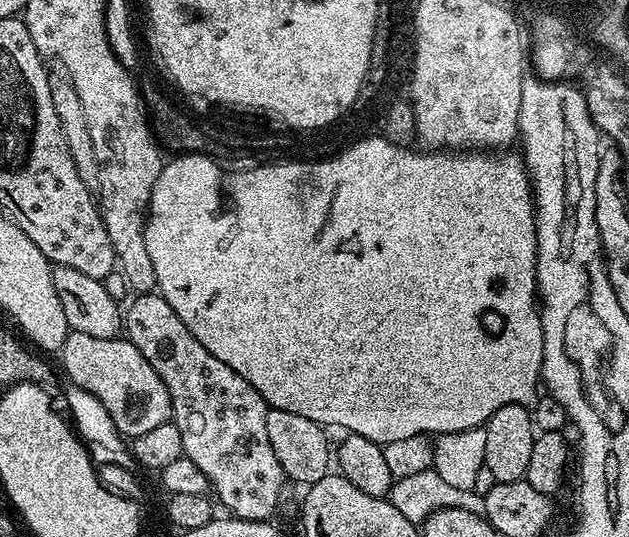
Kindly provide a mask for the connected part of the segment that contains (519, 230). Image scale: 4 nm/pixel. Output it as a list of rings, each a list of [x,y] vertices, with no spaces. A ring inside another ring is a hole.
[[[377,147],[377,151],[359,151],[359,149],[353,149],[353,150],[352,150],[352,151],[351,151],[351,154],[350,154],[350,155],[348,155],[348,156],[347,156],[347,157],[343,157],[343,165],[309,165],[309,167],[311,167],[311,173],[301,173],[301,171],[297,171],[297,165],[295,165],[295,171],[293,171],[293,173],[289,173],[289,169],[287,169],[287,168],[286,168],[286,167],[283,167],[283,166],[281,166],[281,167],[280,167],[280,168],[279,168],[279,169],[278,169],[278,171],[274,171],[274,169],[272,169],[272,167],[271,167],[271,166],[270,166],[270,164],[269,164],[269,163],[262,163],[262,165],[259,165],[259,166],[257,166],[257,167],[256,167],[256,169],[251,169],[251,170],[249,170],[249,171],[248,171],[248,173],[243,173],[243,174],[241,174],[241,175],[240,175],[240,177],[235,177],[235,178],[233,178],[233,179],[232,179],[232,181],[231,181],[231,182],[229,182],[229,183],[228,183],[228,185],[223,185],[223,173],[222,173],[222,171],[221,171],[221,170],[219,170],[219,165],[218,165],[218,163],[217,163],[217,162],[215,162],[215,161],[214,161],[214,159],[213,159],[213,158],[214,158],[214,156],[211,156],[211,155],[204,155],[204,154],[201,154],[201,153],[184,153],[184,154],[182,154],[182,155],[175,155],[175,156],[172,156],[172,157],[171,157],[171,158],[170,158],[170,159],[171,159],[171,160],[172,160],[172,161],[170,161],[170,160],[168,160],[168,161],[167,161],[167,162],[166,162],[166,164],[164,164],[164,166],[163,166],[163,170],[161,170],[161,171],[160,171],[160,172],[159,172],[159,174],[158,174],[158,175],[157,175],[157,183],[153,183],[153,191],[152,191],[152,192],[151,192],[151,203],[150,203],[150,206],[149,206],[149,212],[148,212],[148,215],[147,215],[147,219],[146,219],[146,221],[144,221],[144,222],[143,222],[143,234],[144,234],[144,235],[145,235],[145,248],[146,248],[146,249],[147,249],[147,250],[149,250],[149,260],[150,260],[150,261],[152,261],[152,263],[153,263],[153,275],[154,275],[154,276],[155,276],[155,289],[156,289],[156,290],[157,290],[157,292],[158,292],[158,293],[159,293],[159,294],[160,294],[160,295],[162,295],[162,296],[163,296],[163,298],[164,298],[164,299],[165,299],[165,303],[169,303],[169,307],[173,307],[173,311],[174,311],[174,312],[175,312],[175,314],[176,314],[176,315],[177,315],[177,319],[181,319],[181,323],[185,323],[185,327],[189,327],[189,331],[193,331],[193,335],[194,335],[194,336],[195,336],[195,338],[196,338],[196,339],[197,339],[197,343],[201,343],[201,347],[205,347],[205,348],[206,348],[206,349],[207,349],[207,350],[209,350],[209,352],[211,352],[211,353],[212,353],[212,354],[213,354],[213,355],[217,355],[217,359],[221,359],[221,363],[225,363],[225,364],[226,364],[226,365],[228,365],[228,366],[229,366],[229,367],[233,367],[233,371],[237,371],[237,375],[241,375],[241,379],[245,379],[245,380],[246,380],[246,381],[247,381],[247,382],[249,382],[249,383],[250,383],[250,385],[252,385],[252,387],[254,387],[254,389],[256,389],[256,390],[257,390],[257,392],[259,392],[259,393],[260,393],[260,394],[261,394],[261,395],[262,395],[262,397],[264,397],[264,398],[265,398],[265,400],[266,400],[266,401],[267,401],[267,403],[268,403],[268,406],[270,406],[270,408],[273,408],[273,409],[280,409],[280,410],[281,410],[281,411],[293,411],[293,415],[305,415],[305,419],[313,419],[313,420],[314,420],[314,421],[315,421],[315,422],[317,422],[317,424],[319,424],[319,425],[321,425],[321,426],[324,426],[324,427],[330,427],[330,425],[340,425],[340,427],[341,427],[341,428],[343,428],[343,431],[346,431],[346,432],[347,432],[347,433],[356,433],[356,434],[357,434],[357,435],[361,435],[361,436],[362,436],[362,437],[364,437],[364,438],[365,438],[365,439],[369,439],[369,440],[370,440],[370,441],[376,441],[376,442],[377,442],[377,444],[378,444],[378,445],[382,445],[382,446],[387,446],[387,445],[389,445],[389,444],[391,444],[391,443],[393,443],[393,441],[394,441],[394,440],[399,440],[399,439],[409,439],[409,437],[410,437],[410,436],[417,436],[417,435],[419,435],[419,434],[424,434],[424,435],[432,435],[432,434],[431,434],[431,433],[435,433],[435,434],[434,434],[434,435],[442,435],[442,434],[445,434],[445,433],[460,433],[460,432],[461,432],[461,431],[465,431],[465,430],[466,430],[466,429],[477,429],[477,428],[480,428],[480,427],[483,427],[483,426],[486,426],[486,424],[487,424],[487,421],[488,421],[488,419],[489,419],[489,418],[491,418],[491,416],[492,416],[492,415],[493,415],[493,411],[497,411],[497,410],[498,410],[498,409],[500,409],[500,408],[501,408],[501,407],[505,407],[505,406],[506,406],[506,405],[517,405],[517,404],[520,404],[520,403],[527,403],[527,402],[530,402],[530,401],[531,401],[531,400],[532,400],[532,398],[534,398],[534,397],[535,397],[535,396],[536,396],[536,393],[535,393],[535,388],[537,388],[537,387],[538,387],[538,388],[540,388],[540,385],[541,385],[541,374],[542,374],[542,371],[543,371],[543,318],[542,318],[542,316],[541,316],[541,309],[540,309],[540,306],[539,306],[539,305],[538,305],[538,304],[537,304],[537,286],[536,286],[536,283],[535,283],[535,264],[536,264],[536,263],[537,263],[537,243],[536,243],[536,242],[535,242],[535,210],[536,210],[536,207],[535,207],[535,202],[534,202],[534,200],[533,200],[533,182],[532,182],[532,180],[531,180],[531,178],[530,178],[530,177],[528,177],[528,176],[527,176],[527,167],[526,167],[526,164],[525,164],[525,162],[524,162],[524,160],[523,160],[523,158],[522,158],[522,156],[520,156],[520,154],[519,154],[519,153],[518,153],[518,152],[515,152],[515,153],[511,153],[511,152],[512,152],[512,151],[455,151],[455,152],[451,152],[451,151],[438,151],[438,152],[437,152],[437,153],[436,153],[436,155],[435,155],[435,156],[434,156],[434,157],[397,157],[397,159],[393,159],[393,161],[391,161],[391,157],[389,157],[389,149],[379,149],[379,147]]]

